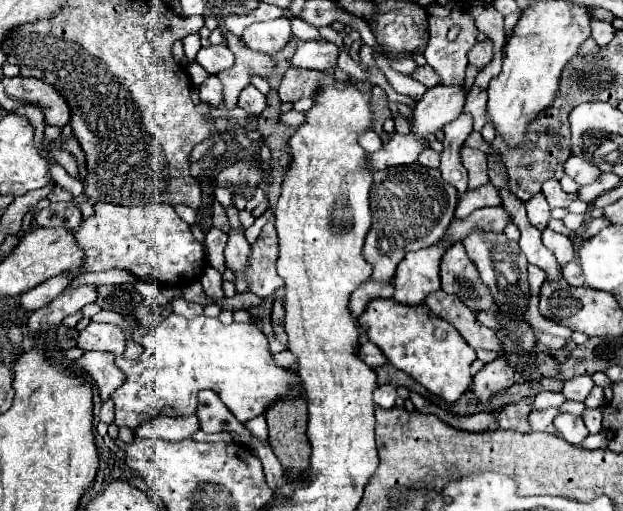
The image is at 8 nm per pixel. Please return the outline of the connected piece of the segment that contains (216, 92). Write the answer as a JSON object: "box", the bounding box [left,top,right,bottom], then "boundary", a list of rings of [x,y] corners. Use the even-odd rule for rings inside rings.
{"box":[200,75,222,107],"boundary":[[[210,75],[200,85],[200,99],[214,105],[214,107],[222,107],[222,83],[216,75]]]}

